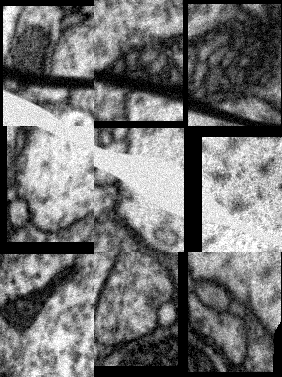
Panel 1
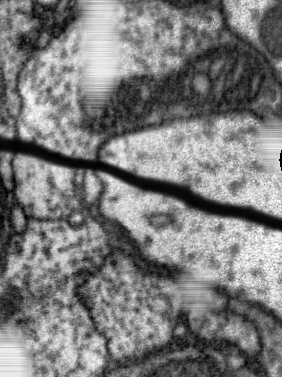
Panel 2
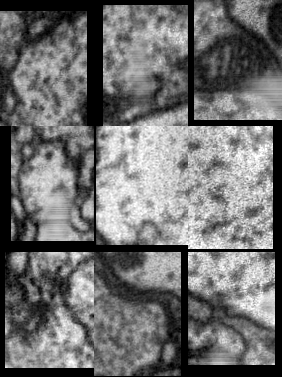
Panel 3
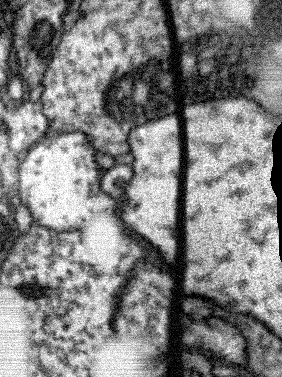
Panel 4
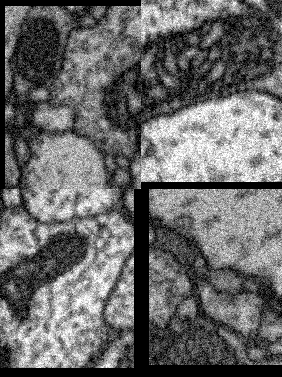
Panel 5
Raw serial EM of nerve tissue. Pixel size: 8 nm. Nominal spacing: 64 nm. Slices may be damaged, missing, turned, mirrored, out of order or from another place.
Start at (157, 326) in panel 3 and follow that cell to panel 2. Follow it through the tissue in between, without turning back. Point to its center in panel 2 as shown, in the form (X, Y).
(134, 325)

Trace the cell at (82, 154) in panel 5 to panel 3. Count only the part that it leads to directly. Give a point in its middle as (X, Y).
(50, 181)

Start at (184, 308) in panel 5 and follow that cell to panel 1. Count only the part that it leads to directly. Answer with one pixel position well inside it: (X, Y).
(168, 313)

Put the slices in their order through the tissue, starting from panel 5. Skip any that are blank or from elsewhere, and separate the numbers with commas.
5, 1, 4, 2, 3

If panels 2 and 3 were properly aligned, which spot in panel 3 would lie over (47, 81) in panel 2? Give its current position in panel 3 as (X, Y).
(43, 77)

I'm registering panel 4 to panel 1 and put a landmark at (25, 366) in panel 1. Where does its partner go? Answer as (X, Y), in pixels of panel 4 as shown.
(43, 346)

